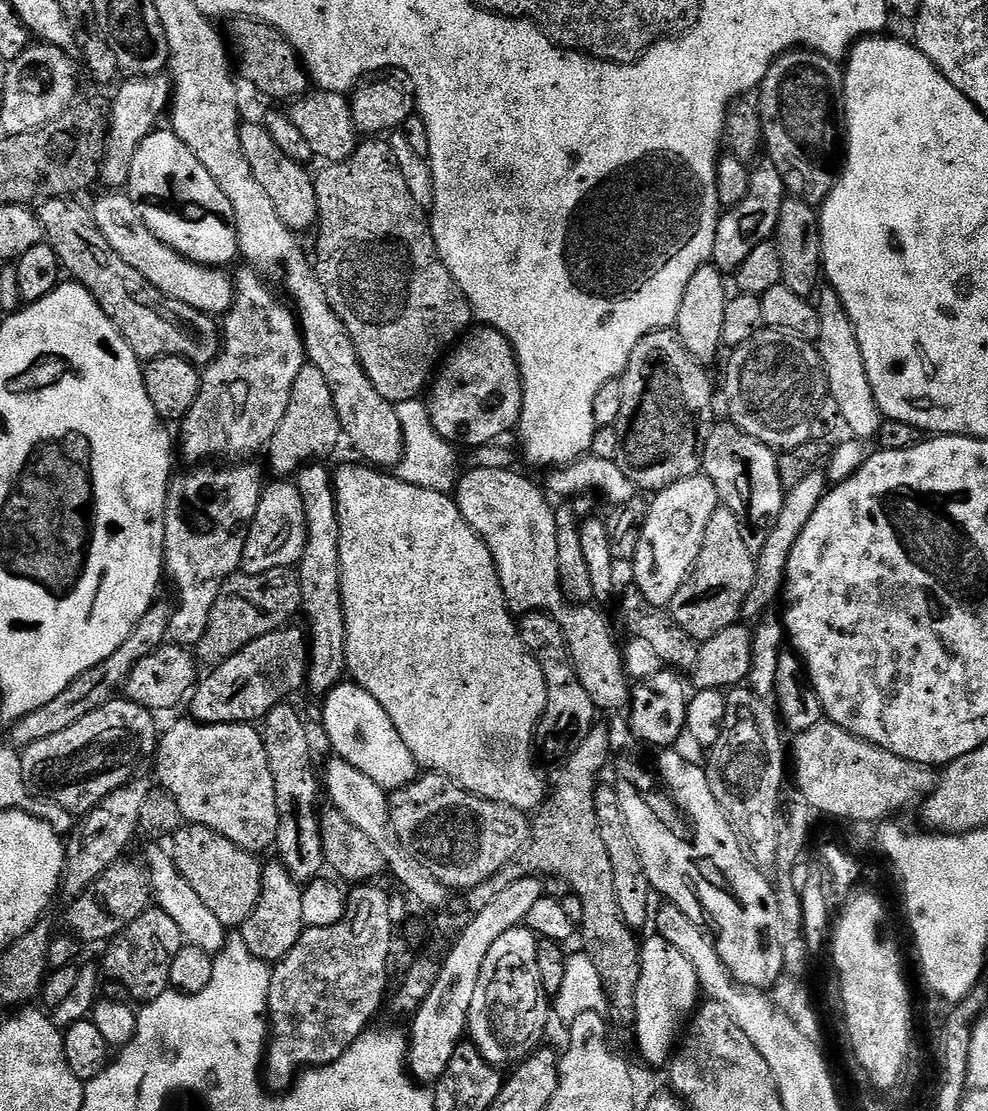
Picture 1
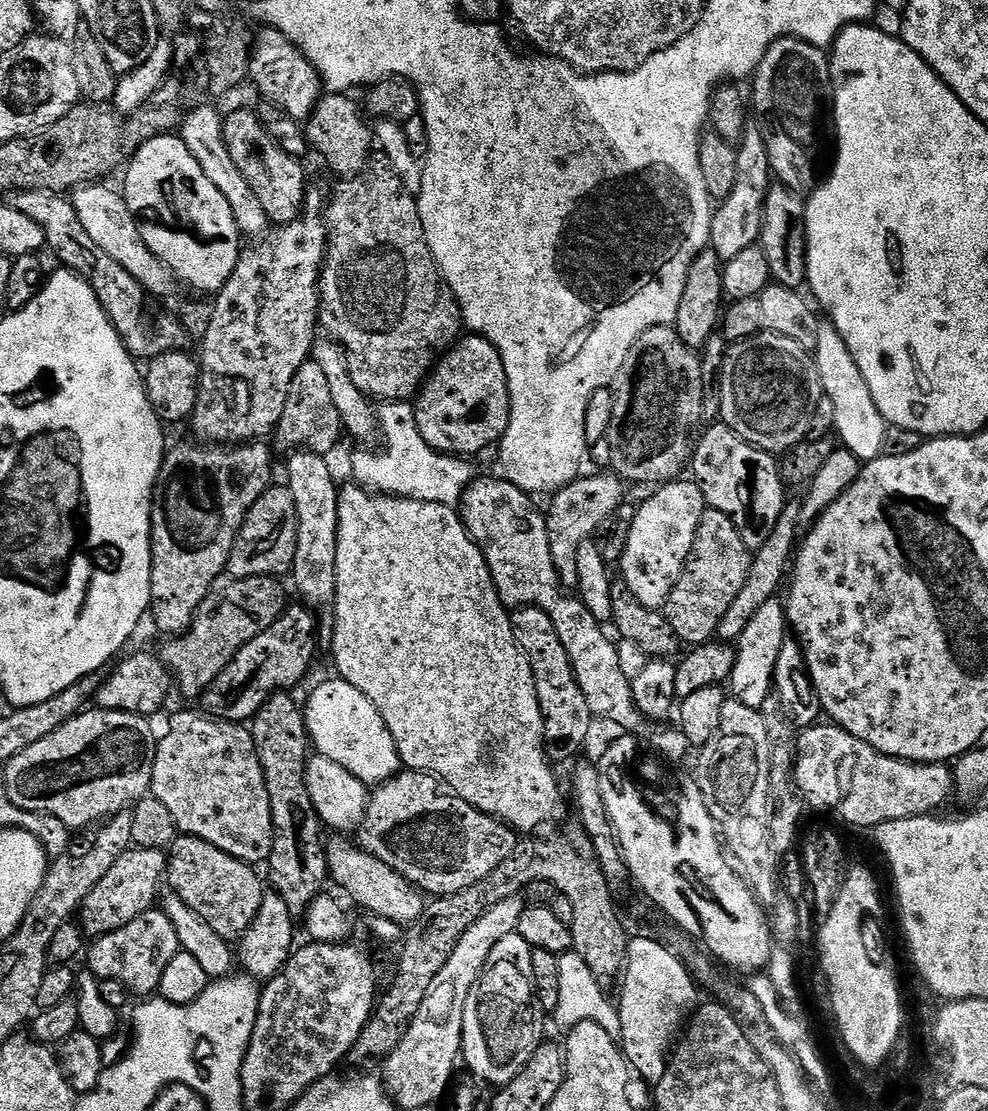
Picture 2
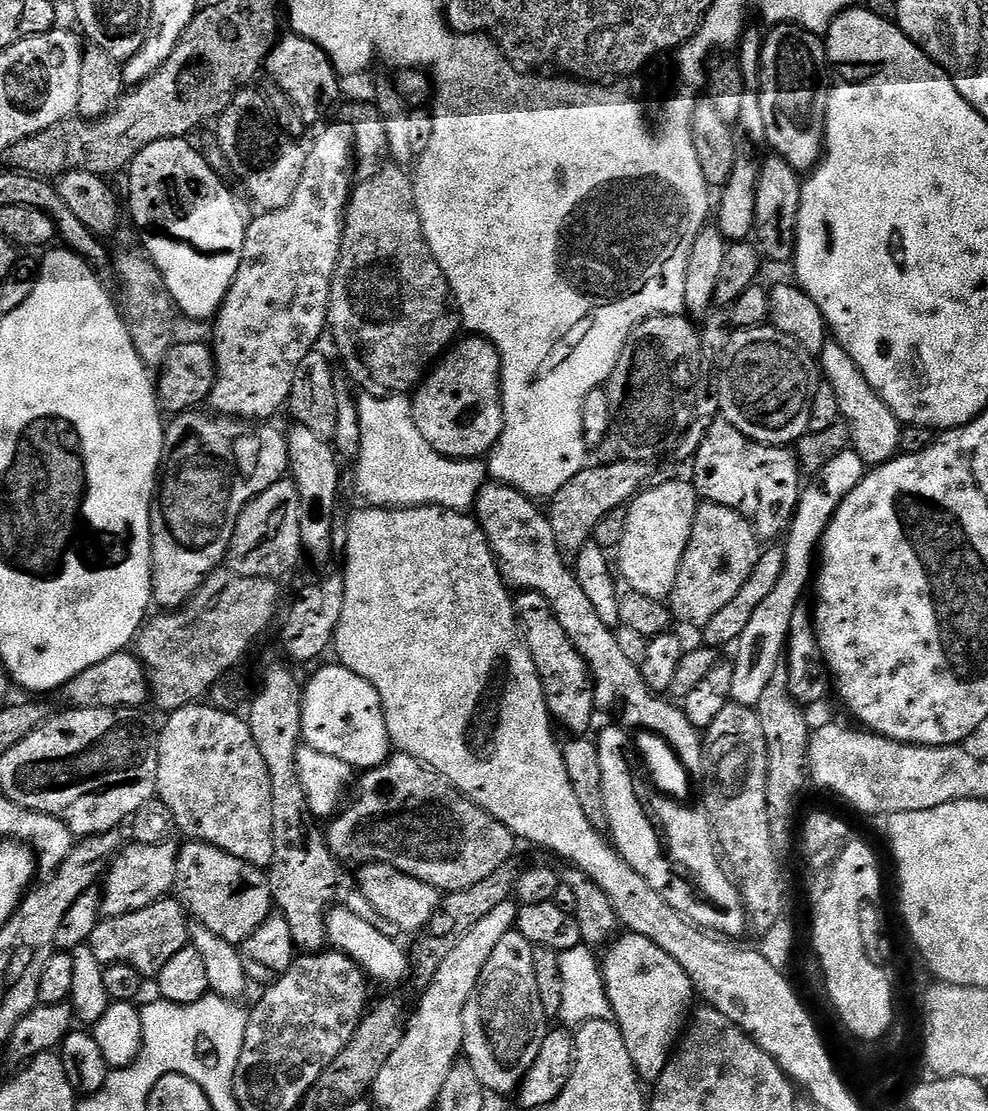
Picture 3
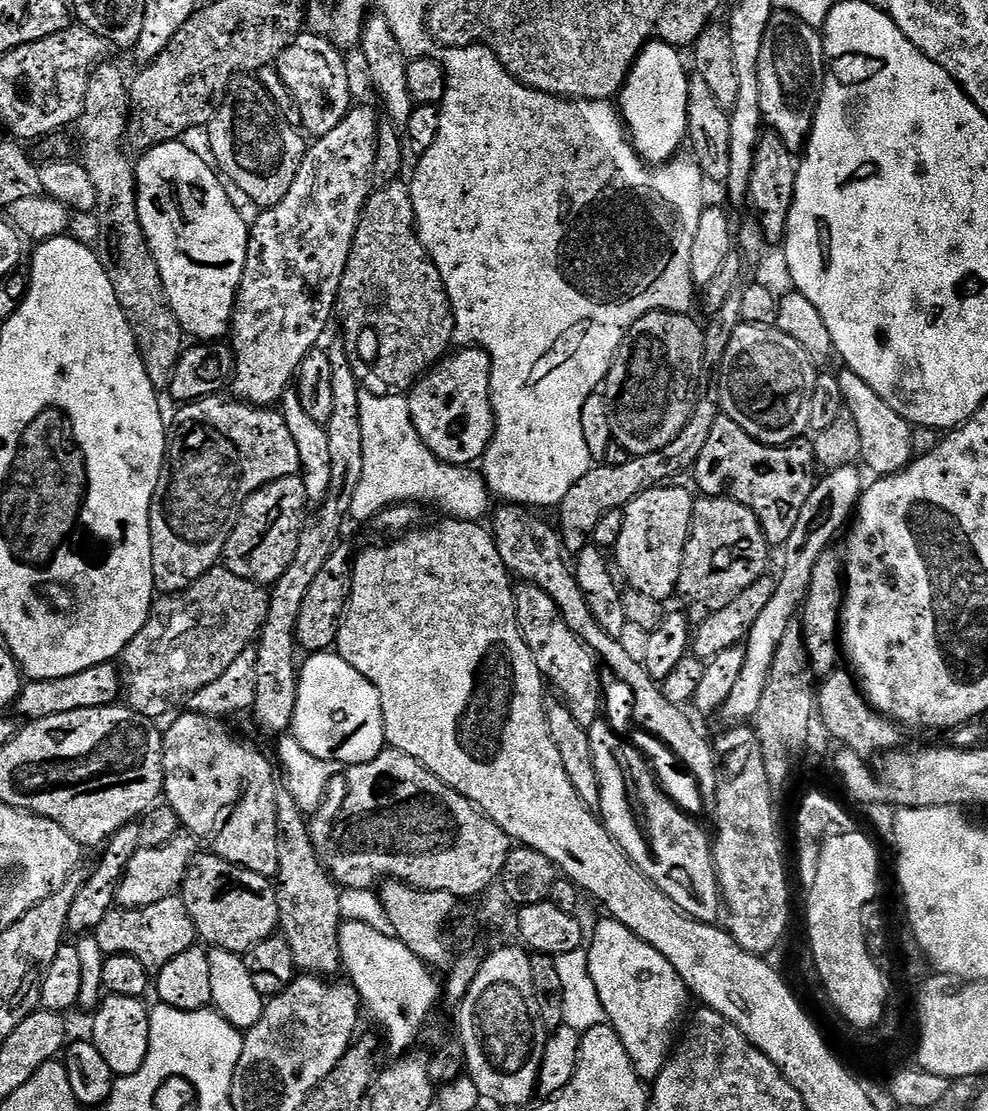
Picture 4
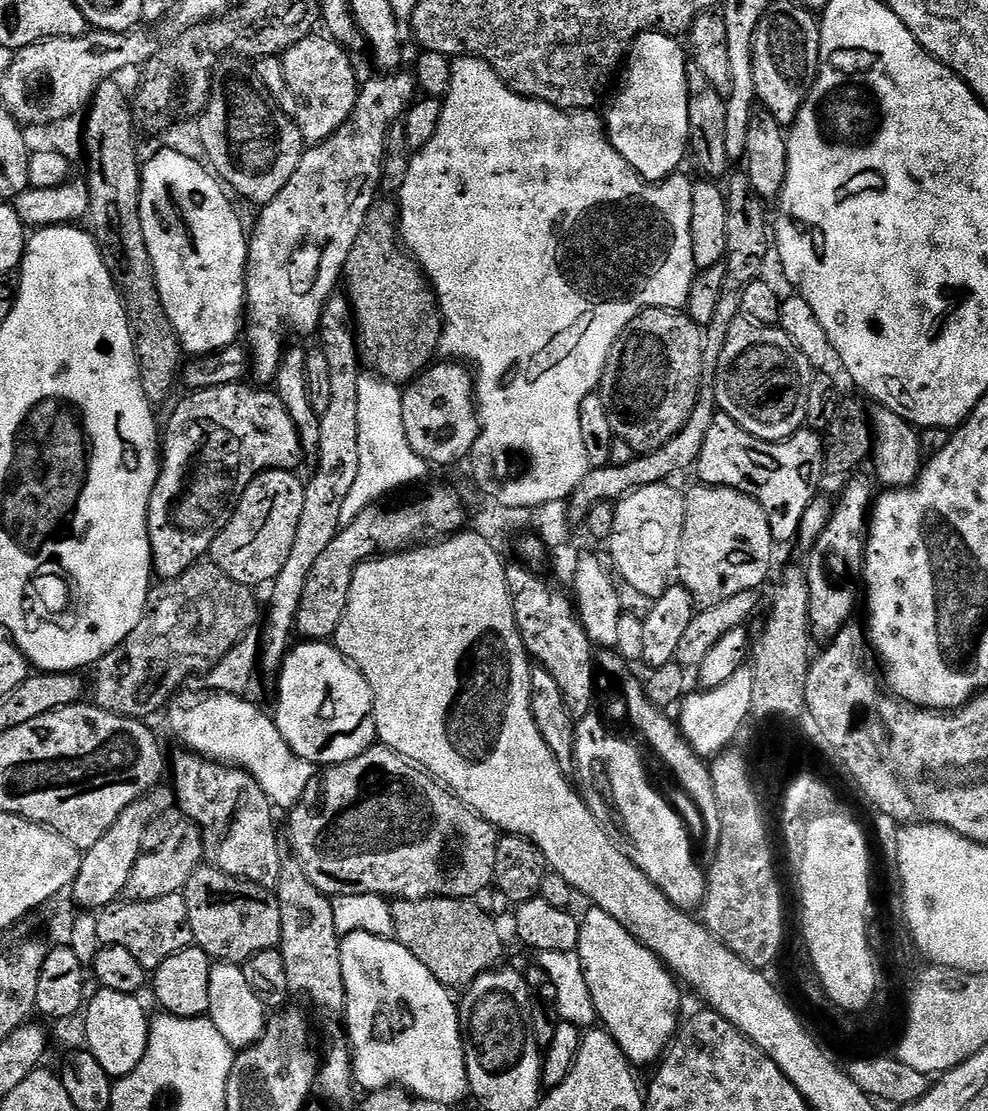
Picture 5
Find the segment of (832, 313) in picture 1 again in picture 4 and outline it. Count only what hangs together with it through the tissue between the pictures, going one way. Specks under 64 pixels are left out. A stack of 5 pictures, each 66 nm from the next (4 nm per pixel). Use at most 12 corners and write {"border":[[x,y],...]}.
{"border":[[858,374],[838,379],[876,478],[914,459],[913,425]]}

